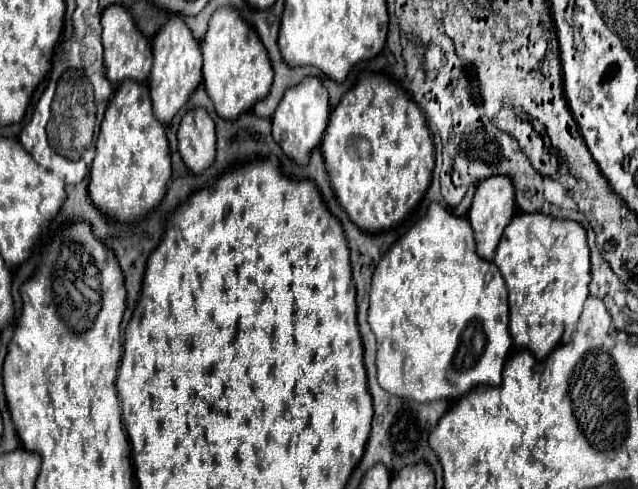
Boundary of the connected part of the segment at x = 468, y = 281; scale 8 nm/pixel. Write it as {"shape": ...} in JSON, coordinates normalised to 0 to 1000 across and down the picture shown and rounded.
{"shape":[[[676,415],[669,440],[654,452],[613,509],[610,517],[594,534],[588,558],[585,558],[585,587],[582,587],[582,611],[578,611],[578,669],[591,689],[591,763],[594,763],[594,787],[622,812],[632,816],[644,816],[654,824],[666,824],[666,820],[682,820],[682,816],[713,816],[729,808],[735,796],[748,791],[748,787],[782,787],[785,783],[785,755],[788,742],[798,726],[801,714],[801,689],[798,689],[798,628],[795,628],[795,587],[792,575],[782,558],[782,550],[776,546],[776,538],[757,534],[751,530],[748,513],[745,513],[745,485],[741,485],[741,468],[738,456],[732,452],[732,444],[713,444],[704,431],[697,431],[694,419],[688,415]]]}

